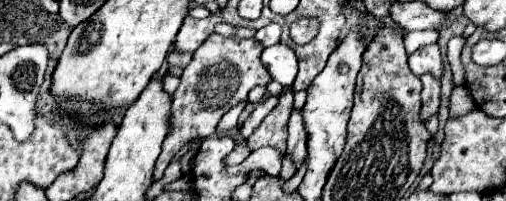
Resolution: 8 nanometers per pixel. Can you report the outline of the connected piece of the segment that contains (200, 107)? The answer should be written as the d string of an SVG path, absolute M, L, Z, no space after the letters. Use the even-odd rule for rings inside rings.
M218 33L210 35L210 39L206 39L198 47L192 61L184 69L184 73L180 77L180 85L174 93L172 127L170 127L170 135L164 141L162 153L156 161L154 181L158 181L164 175L164 169L168 167L172 157L184 145L188 145L190 139L210 137L216 131L216 125L222 119L222 115L226 111L230 111L232 107L236 107L238 103L246 101L252 87L270 83L270 73L266 71L266 67L262 65L262 59L260 59L262 51L264 51L264 45L256 39L254 41L240 39L240 37L226 39Z

